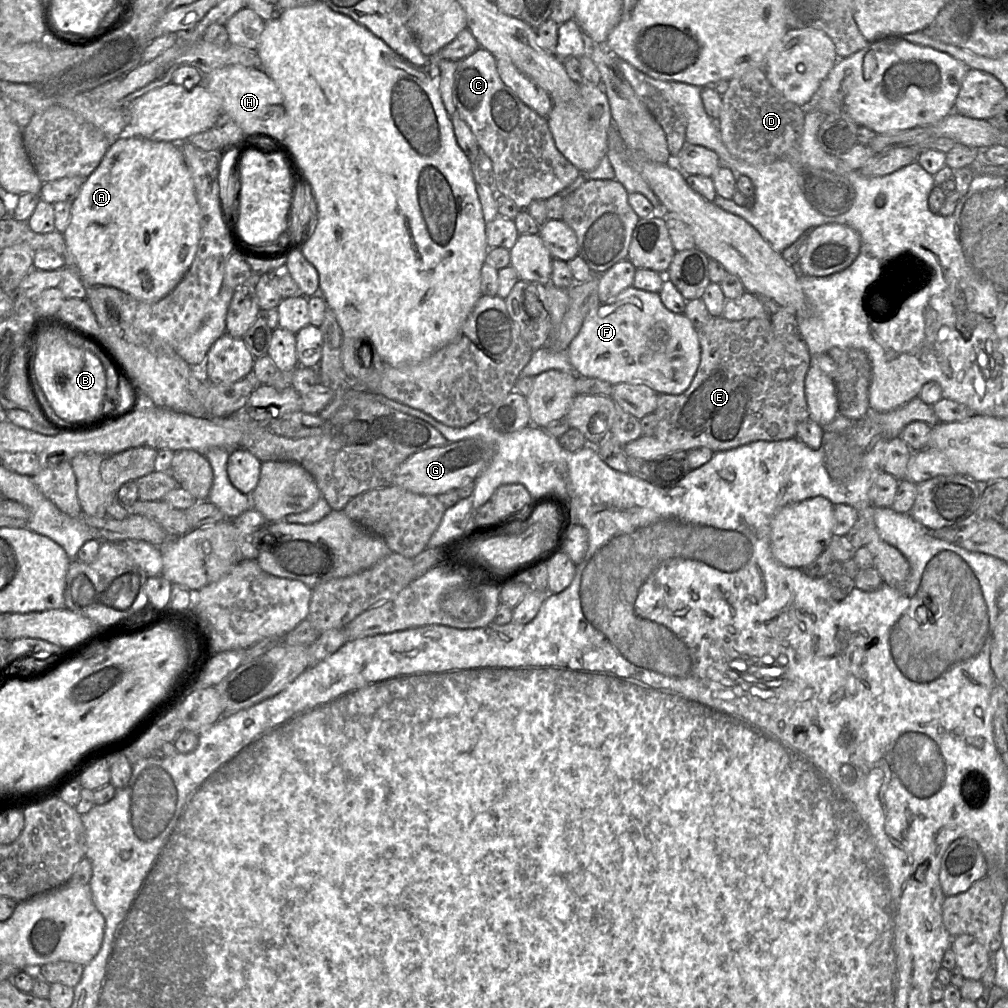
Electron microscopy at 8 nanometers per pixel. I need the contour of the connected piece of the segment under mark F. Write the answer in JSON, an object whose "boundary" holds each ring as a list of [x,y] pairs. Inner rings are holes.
{"boundary":[[[633,285],[613,299],[600,303],[588,313],[567,353],[578,376],[597,378],[611,385],[642,382],[658,394],[672,395],[681,394],[689,387],[700,362],[698,334],[691,321],[684,314],[668,310],[659,293],[640,290]]]}

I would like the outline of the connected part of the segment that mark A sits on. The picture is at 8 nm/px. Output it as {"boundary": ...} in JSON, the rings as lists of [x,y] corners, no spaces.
{"boundary":[[[124,135],[110,144],[98,167],[85,179],[71,203],[70,220],[62,235],[87,285],[114,287],[137,300],[156,302],[187,273],[201,238],[201,211],[179,144]]]}

